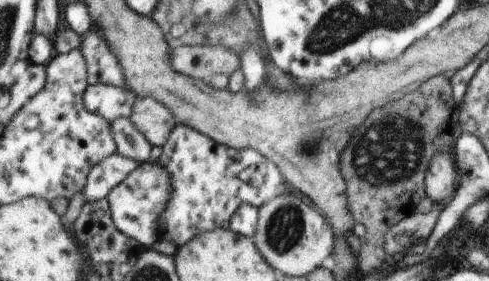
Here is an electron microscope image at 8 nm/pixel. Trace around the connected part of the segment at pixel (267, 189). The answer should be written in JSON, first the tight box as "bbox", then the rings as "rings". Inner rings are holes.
{"bbox":[157,124,287,247],"rings":[[[177,124],[157,162],[169,171],[173,187],[167,211],[161,215],[159,240],[173,241],[178,247],[208,231],[221,227],[230,229],[235,211],[243,203],[260,208],[287,192],[287,183],[279,167],[263,152],[217,143],[190,125]]]}

